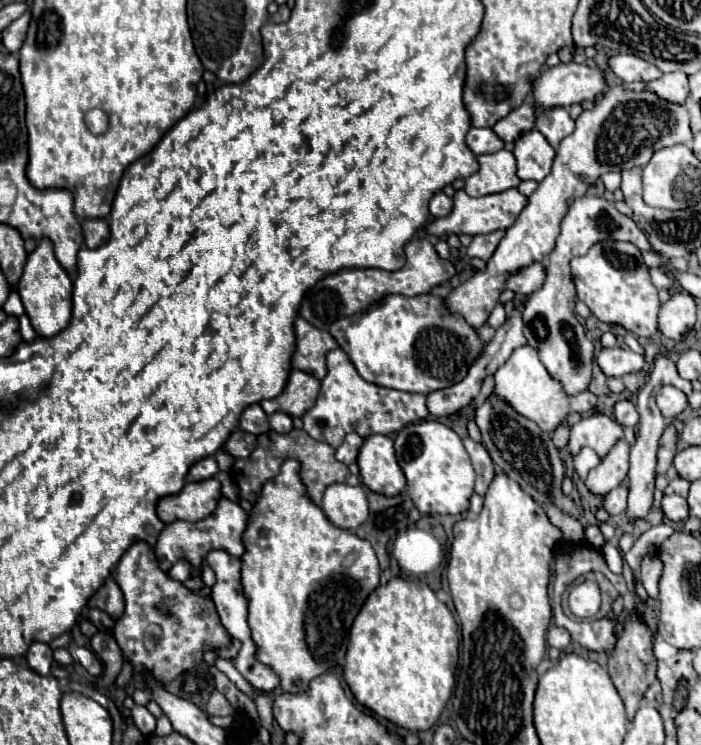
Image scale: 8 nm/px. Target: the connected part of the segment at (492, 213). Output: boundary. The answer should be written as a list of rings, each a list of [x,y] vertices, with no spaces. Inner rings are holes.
[[[510,188],[506,192],[498,192],[498,194],[488,194],[488,196],[480,196],[480,198],[470,198],[464,190],[458,190],[454,194],[454,208],[446,218],[438,218],[428,226],[430,234],[442,236],[442,234],[468,234],[468,236],[476,236],[476,234],[490,234],[494,230],[506,230],[510,228],[518,214],[524,210],[524,206],[528,204],[528,198],[524,194],[518,192],[518,188]]]

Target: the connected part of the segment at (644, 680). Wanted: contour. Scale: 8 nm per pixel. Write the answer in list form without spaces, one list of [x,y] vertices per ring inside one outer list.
[[[630,616],[630,622],[624,626],[624,632],[618,636],[616,648],[614,648],[612,656],[608,658],[608,672],[610,672],[610,678],[612,678],[618,694],[624,700],[626,716],[632,722],[634,714],[640,708],[646,688],[656,680],[656,658],[652,652],[652,632],[648,630],[648,626],[644,622],[638,622],[636,616]]]

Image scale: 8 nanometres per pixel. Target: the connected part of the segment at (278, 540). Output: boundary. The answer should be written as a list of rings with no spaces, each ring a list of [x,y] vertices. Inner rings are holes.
[[[286,460],[272,480],[262,486],[258,500],[248,512],[248,526],[242,534],[246,548],[242,556],[242,584],[248,596],[248,624],[258,646],[258,660],[268,664],[278,676],[284,692],[304,692],[312,678],[330,672],[344,658],[350,628],[362,602],[380,584],[380,566],[370,542],[350,530],[336,528],[320,506],[310,502],[306,486],[298,478],[296,460]]]

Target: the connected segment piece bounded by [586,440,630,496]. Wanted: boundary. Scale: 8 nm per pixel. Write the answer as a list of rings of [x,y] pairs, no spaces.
[[[620,440],[606,458],[600,460],[600,464],[590,470],[586,478],[586,488],[596,496],[606,496],[610,490],[620,486],[628,474],[628,454],[630,446],[626,440]]]

